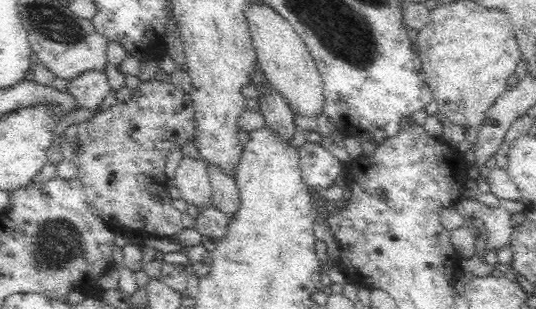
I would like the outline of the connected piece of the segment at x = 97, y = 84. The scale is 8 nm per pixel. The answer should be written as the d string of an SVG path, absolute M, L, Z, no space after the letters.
M96 72L75 78L68 84L67 91L76 109L96 109L110 93L112 92L106 75Z

